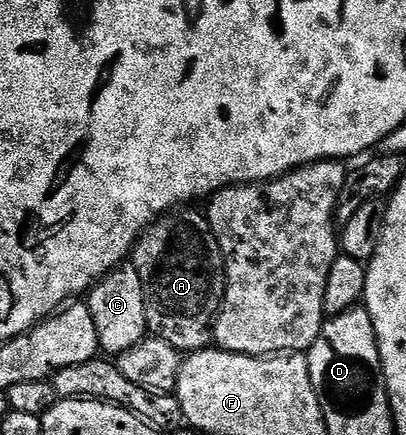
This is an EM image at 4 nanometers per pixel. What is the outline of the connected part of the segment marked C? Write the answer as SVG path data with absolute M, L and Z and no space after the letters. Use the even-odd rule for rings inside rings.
M125 262L105 274L87 293L86 303L90 314L94 314L101 353L112 358L121 356L149 335L142 278L138 278L138 270L131 262Z

